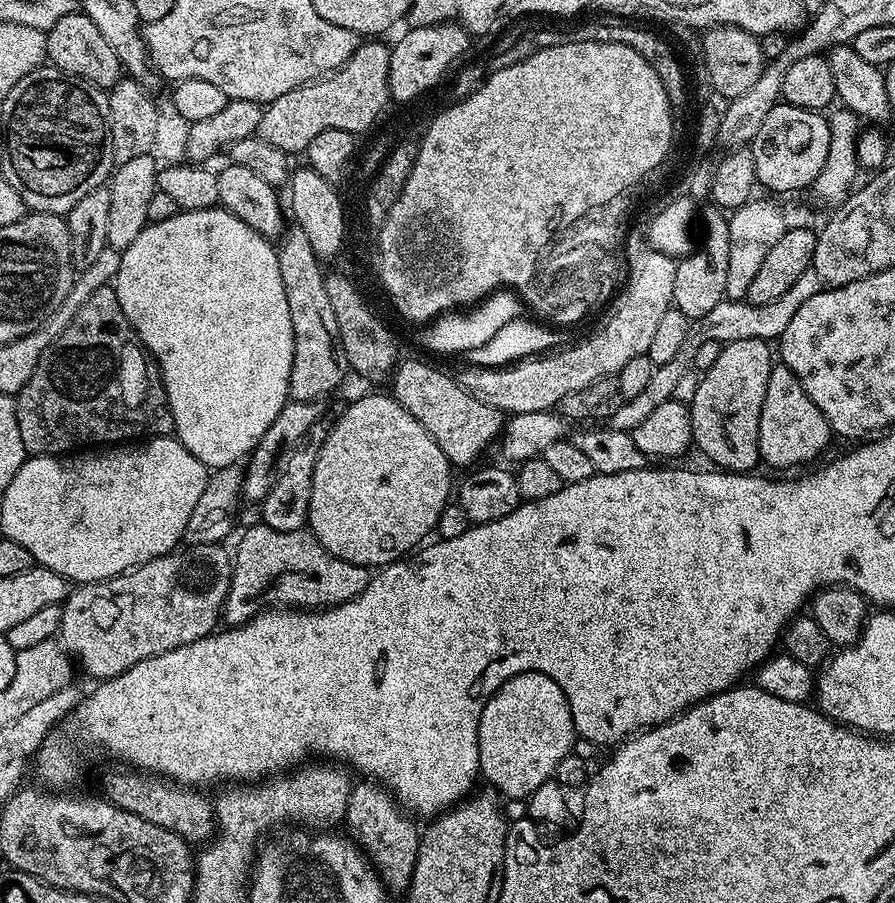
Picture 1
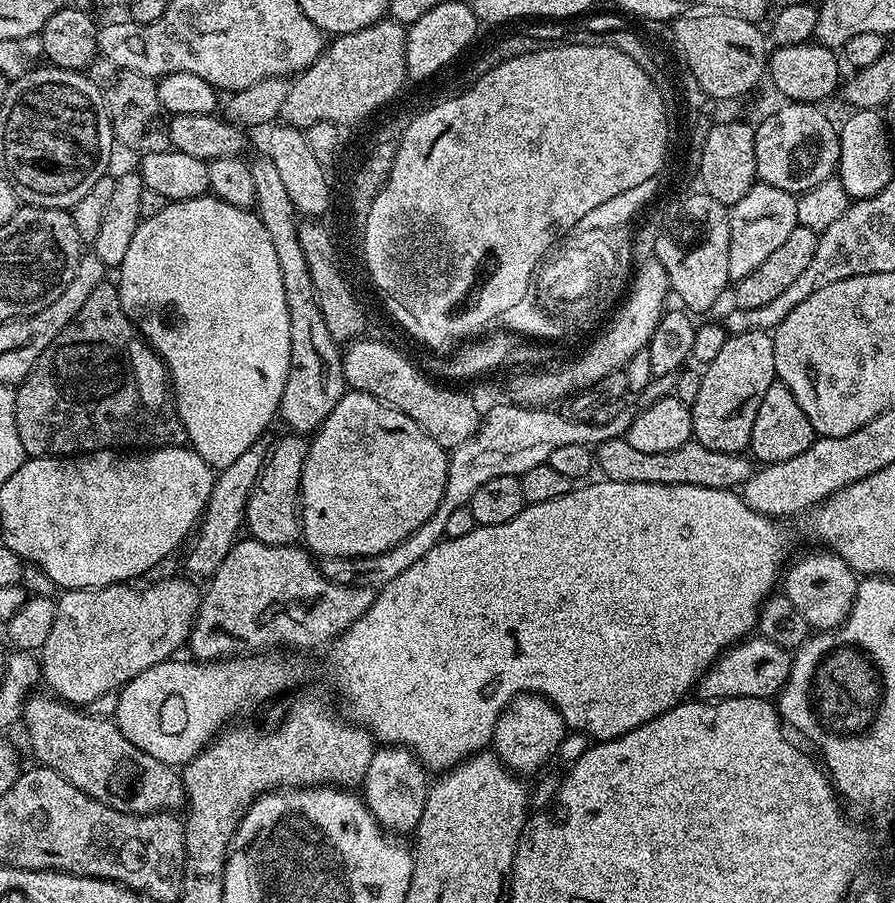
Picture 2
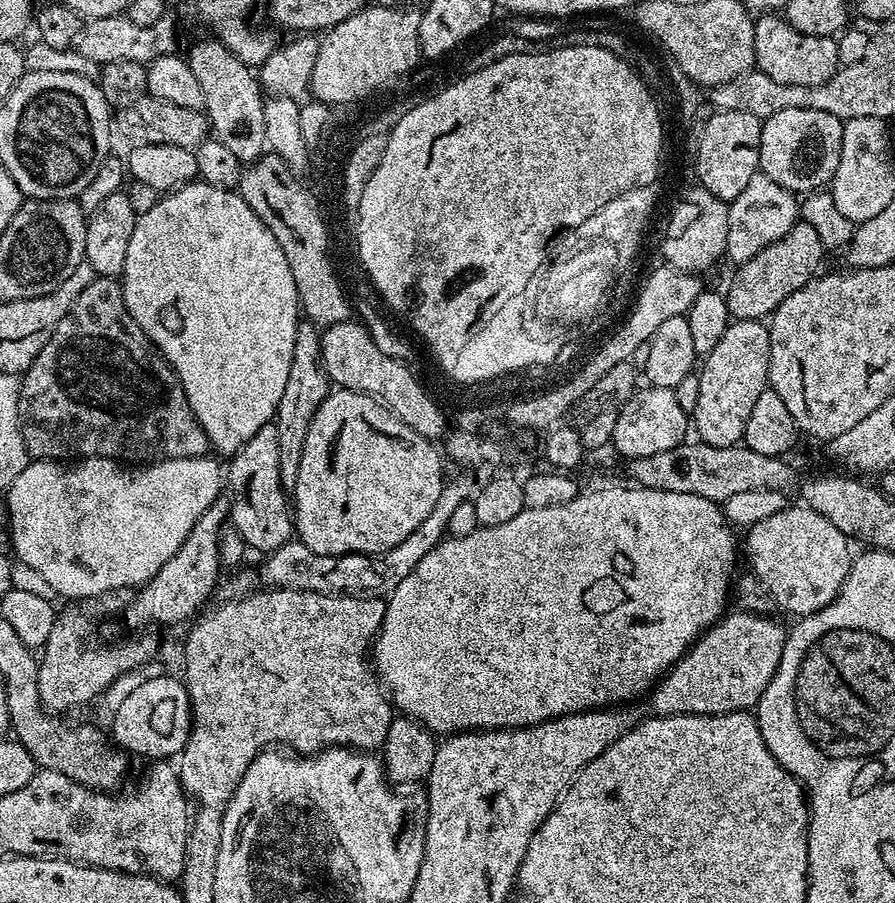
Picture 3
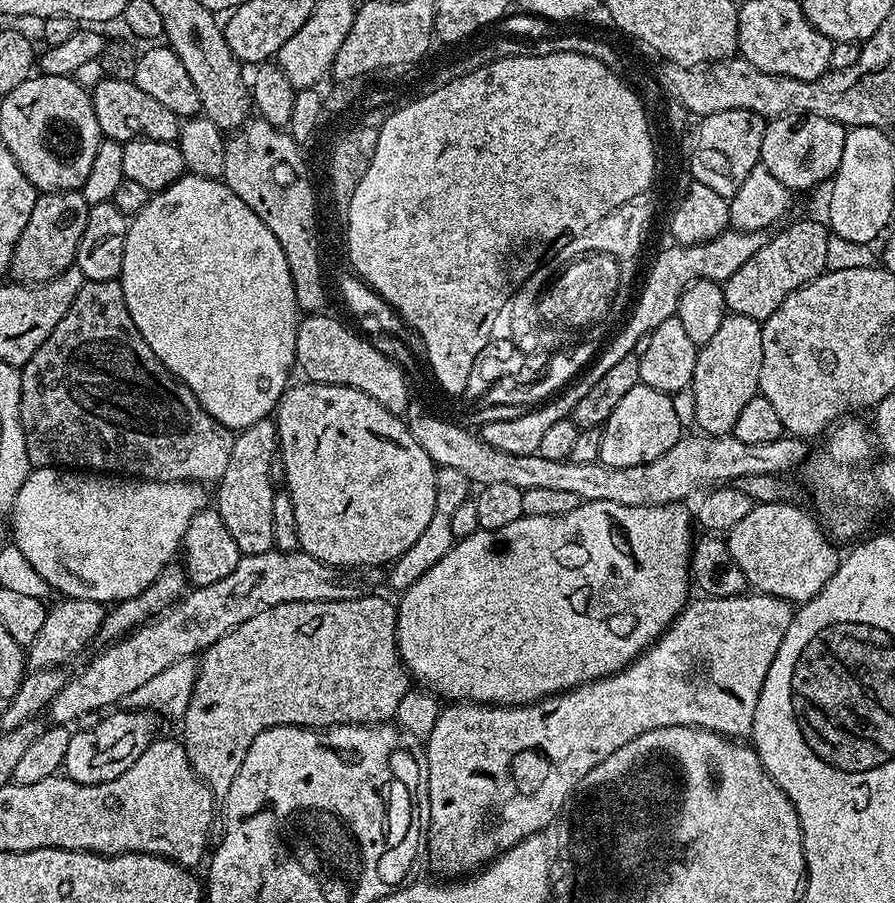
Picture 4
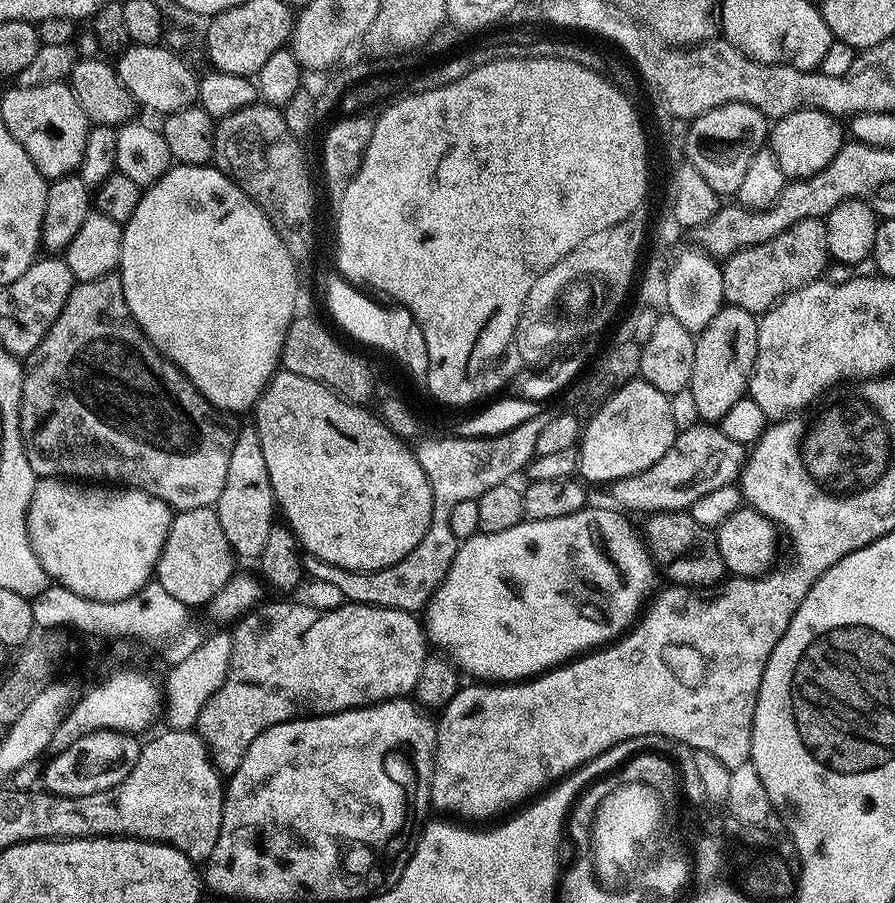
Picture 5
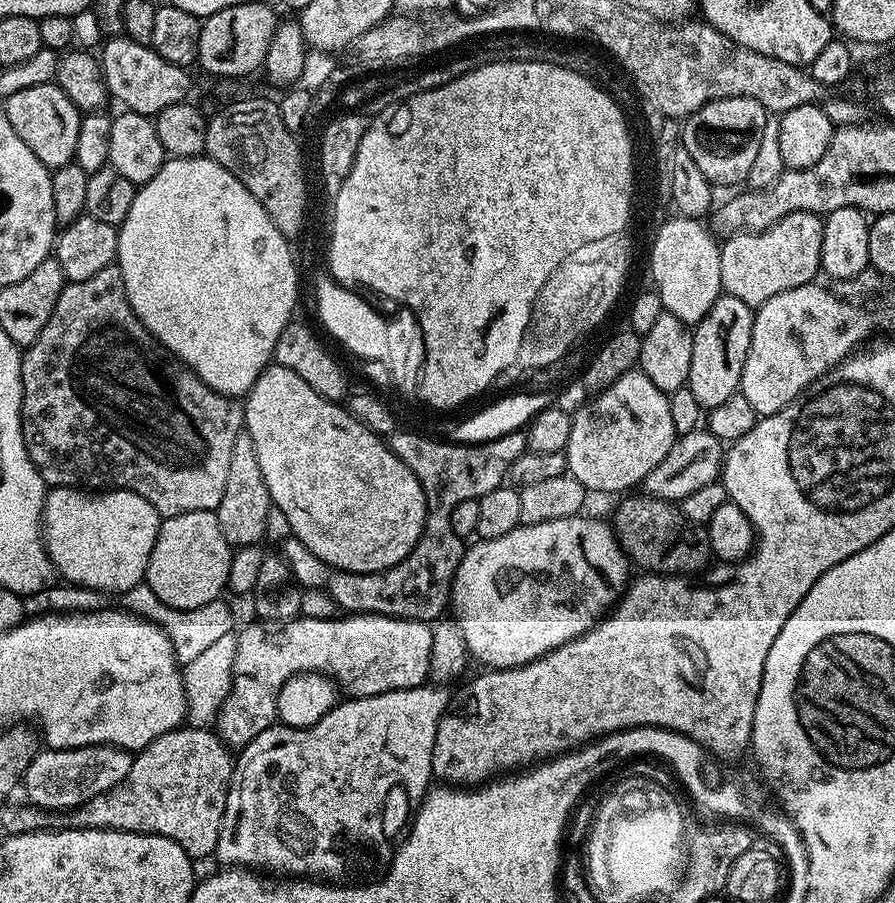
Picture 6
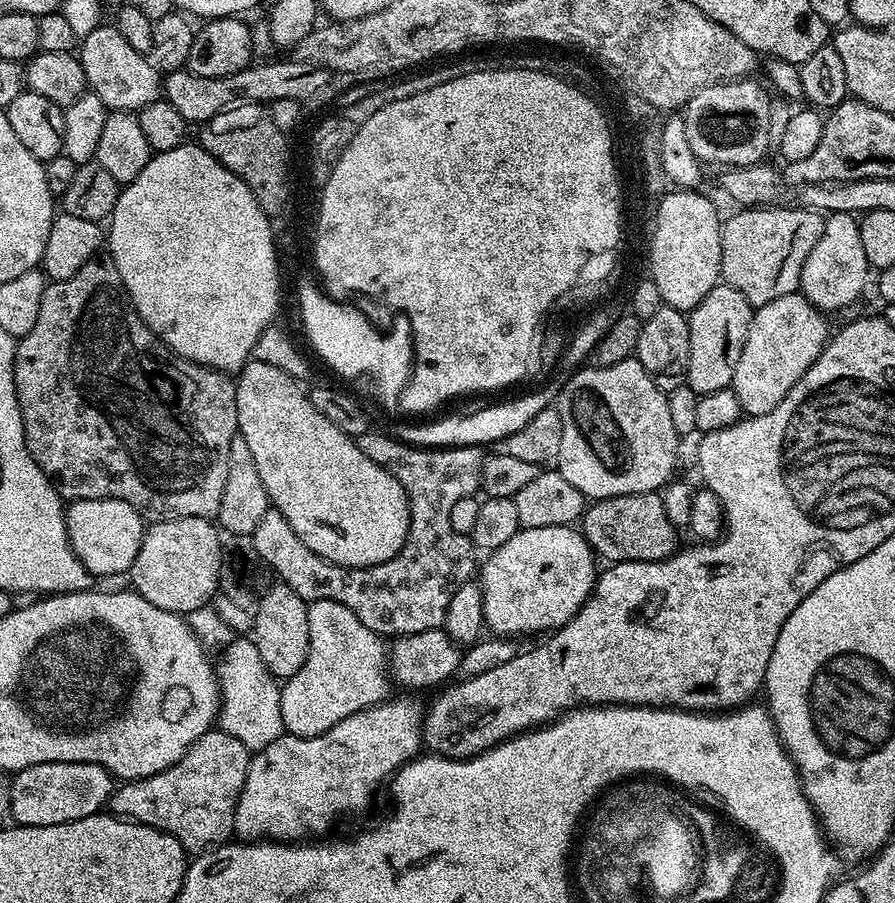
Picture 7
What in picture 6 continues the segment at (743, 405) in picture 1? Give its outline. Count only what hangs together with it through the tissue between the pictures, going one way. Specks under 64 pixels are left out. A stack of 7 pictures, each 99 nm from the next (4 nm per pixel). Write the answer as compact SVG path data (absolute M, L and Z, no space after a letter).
M721 294L718 302L710 306L710 314L694 326L692 341L694 354L690 357L690 374L687 388L700 400L701 409L707 410L726 402L739 392L742 382L742 366L746 366L746 354L750 350L750 334L754 326L754 309L738 298Z

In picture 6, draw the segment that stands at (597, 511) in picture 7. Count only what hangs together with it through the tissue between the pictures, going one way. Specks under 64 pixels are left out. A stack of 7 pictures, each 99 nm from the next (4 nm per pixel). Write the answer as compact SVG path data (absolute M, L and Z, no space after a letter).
M628 494L621 499L625 500L610 516L610 523L616 533L616 541L635 567L637 564L640 570L665 576L699 574L709 567L713 555L705 525L690 522L673 501L660 500L649 494L632 495L636 494Z

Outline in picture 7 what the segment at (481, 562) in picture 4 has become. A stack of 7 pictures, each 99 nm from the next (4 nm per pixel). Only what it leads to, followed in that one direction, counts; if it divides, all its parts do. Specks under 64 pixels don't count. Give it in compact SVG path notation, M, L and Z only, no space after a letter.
M572 526L521 528L514 538L510 538L510 542L487 553L485 560L488 561L485 564L483 561L478 568L478 583L484 595L484 622L500 638L525 638L531 632L548 634L561 628L580 613L580 607L596 587L598 557L588 545L583 531Z

